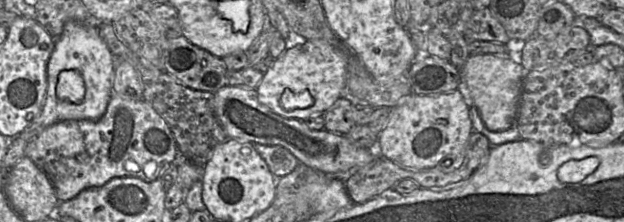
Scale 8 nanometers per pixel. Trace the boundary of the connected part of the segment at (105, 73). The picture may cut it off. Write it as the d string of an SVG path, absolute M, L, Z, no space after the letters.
M68 21L61 35L55 39L54 49L47 63L47 91L42 110L37 119L18 136L29 142L43 132L47 127L66 120L98 120L109 103L113 93L115 58L100 36L98 28L77 21Z

